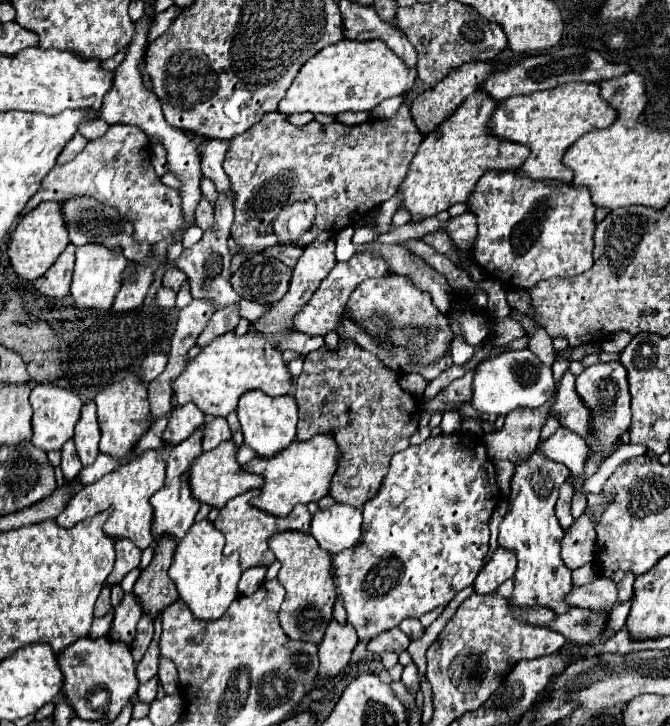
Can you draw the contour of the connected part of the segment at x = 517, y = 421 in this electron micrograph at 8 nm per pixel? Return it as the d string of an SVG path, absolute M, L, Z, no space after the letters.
M548 402L542 406L542 410L514 410L506 416L506 424L496 434L484 436L484 446L490 454L490 458L504 458L514 464L520 464L522 460L528 460L538 442L540 442L540 430L546 422L546 410L552 406Z

